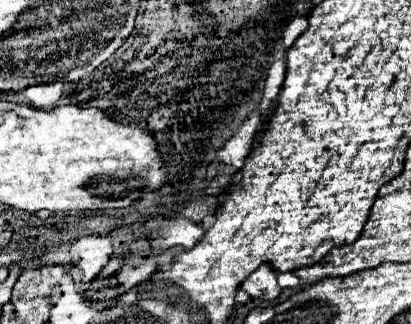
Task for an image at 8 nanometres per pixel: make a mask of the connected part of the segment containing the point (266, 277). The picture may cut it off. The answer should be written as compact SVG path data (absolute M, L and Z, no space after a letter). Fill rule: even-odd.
M261 265L255 273L251 273L243 281L241 289L245 293L249 293L249 297L265 299L265 301L273 301L281 293L281 287L277 283L277 275L275 275L275 271L269 265Z

